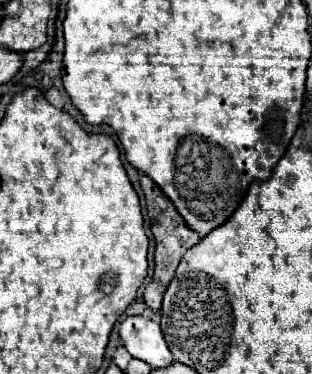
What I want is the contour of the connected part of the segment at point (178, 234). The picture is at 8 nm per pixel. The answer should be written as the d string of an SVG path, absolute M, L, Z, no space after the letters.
M142 175L142 177L140 177L140 183L142 183L142 191L144 191L144 195L146 195L146 207L148 207L148 215L150 215L150 221L152 221L150 229L152 229L152 235L154 235L154 239L156 239L156 253L154 253L154 263L156 263L156 267L154 267L154 277L152 277L152 281L150 281L150 283L146 285L146 289L144 289L144 303L146 303L150 309L158 311L160 305L162 305L162 295L164 295L170 279L174 277L174 271L176 271L176 267L178 267L184 251L188 251L194 243L198 243L198 241L200 241L200 235L198 235L196 231L188 229L186 221L178 215L178 211L176 211L176 207L172 205L172 201L160 191L160 187L158 187L154 181L150 181L150 177Z

